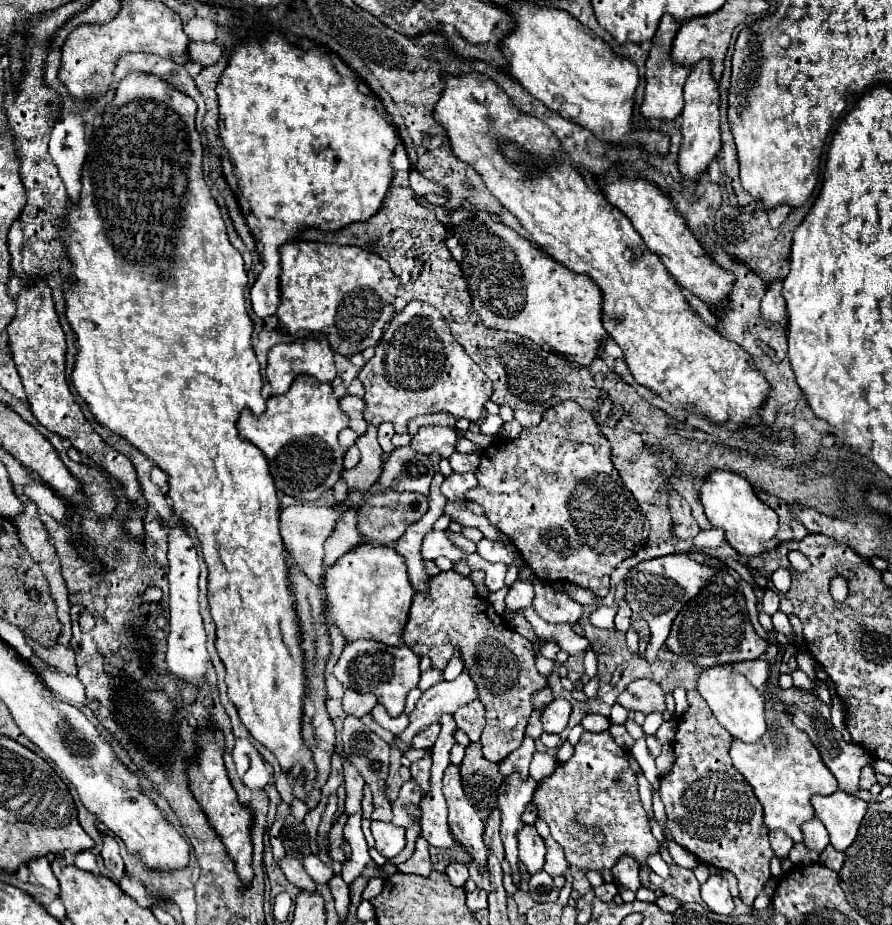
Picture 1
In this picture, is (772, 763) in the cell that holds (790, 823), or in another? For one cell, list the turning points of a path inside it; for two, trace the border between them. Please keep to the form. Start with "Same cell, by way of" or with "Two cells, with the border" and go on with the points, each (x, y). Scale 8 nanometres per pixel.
Same cell, by way of (784, 793)

